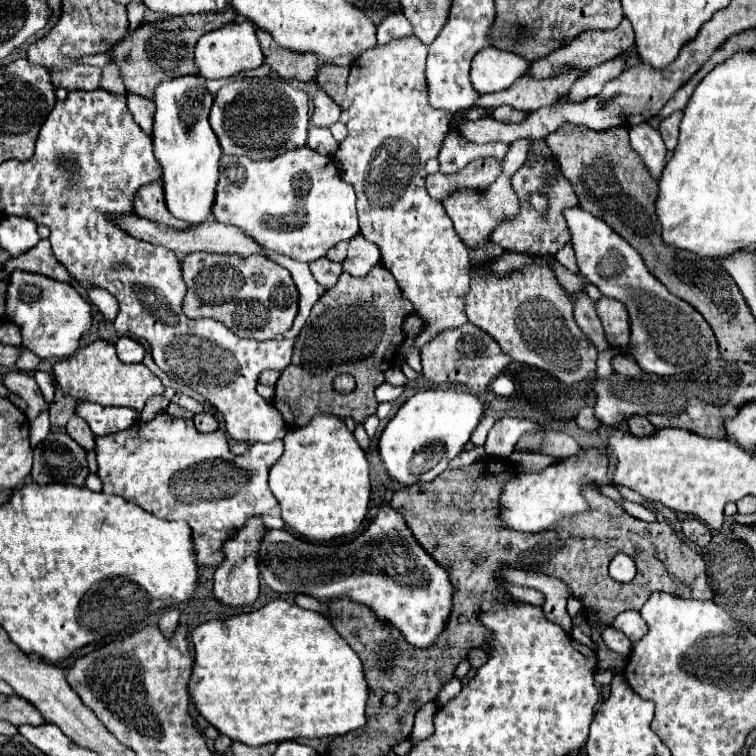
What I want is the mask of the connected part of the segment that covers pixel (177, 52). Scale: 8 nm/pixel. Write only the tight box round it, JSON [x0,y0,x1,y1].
[112,10,236,100]

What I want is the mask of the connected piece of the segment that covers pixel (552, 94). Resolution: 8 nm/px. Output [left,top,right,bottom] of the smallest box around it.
[476,68,582,112]

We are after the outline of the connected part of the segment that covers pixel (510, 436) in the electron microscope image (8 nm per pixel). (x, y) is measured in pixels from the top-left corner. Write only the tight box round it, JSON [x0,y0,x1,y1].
[488,418,536,458]

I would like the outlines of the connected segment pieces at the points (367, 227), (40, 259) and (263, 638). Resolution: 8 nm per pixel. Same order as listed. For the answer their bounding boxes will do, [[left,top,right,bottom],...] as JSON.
[[334,38,470,350],[4,240,74,282],[188,598,368,746]]

